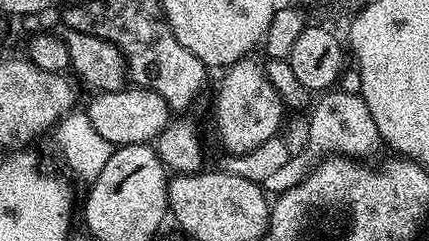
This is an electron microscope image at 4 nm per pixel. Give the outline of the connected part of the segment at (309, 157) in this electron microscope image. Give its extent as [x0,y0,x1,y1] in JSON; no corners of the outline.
[294,91,383,174]

